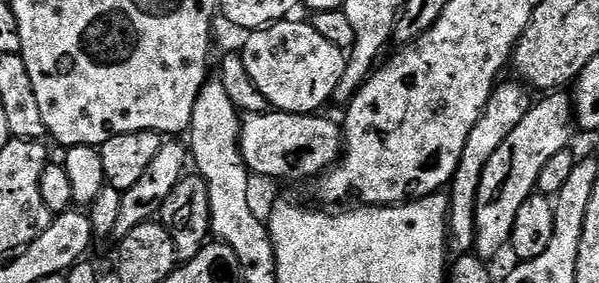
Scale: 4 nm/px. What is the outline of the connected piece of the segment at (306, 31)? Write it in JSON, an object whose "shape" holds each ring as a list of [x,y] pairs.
{"shape":[[[294,18],[279,20],[264,28],[253,29],[240,55],[248,74],[268,98],[271,109],[279,112],[314,114],[335,99],[334,91],[344,78],[347,53],[332,46],[321,34],[316,34],[313,23],[297,24]]]}

